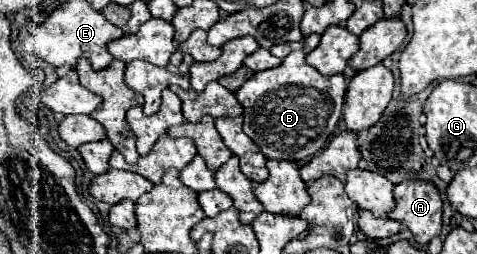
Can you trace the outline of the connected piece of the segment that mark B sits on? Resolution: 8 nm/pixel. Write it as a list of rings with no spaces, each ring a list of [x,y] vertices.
[[[291,52],[281,66],[257,72],[237,92],[243,106],[243,132],[269,160],[309,162],[329,142],[343,108],[347,82],[341,74],[321,76],[305,62],[303,52]]]

